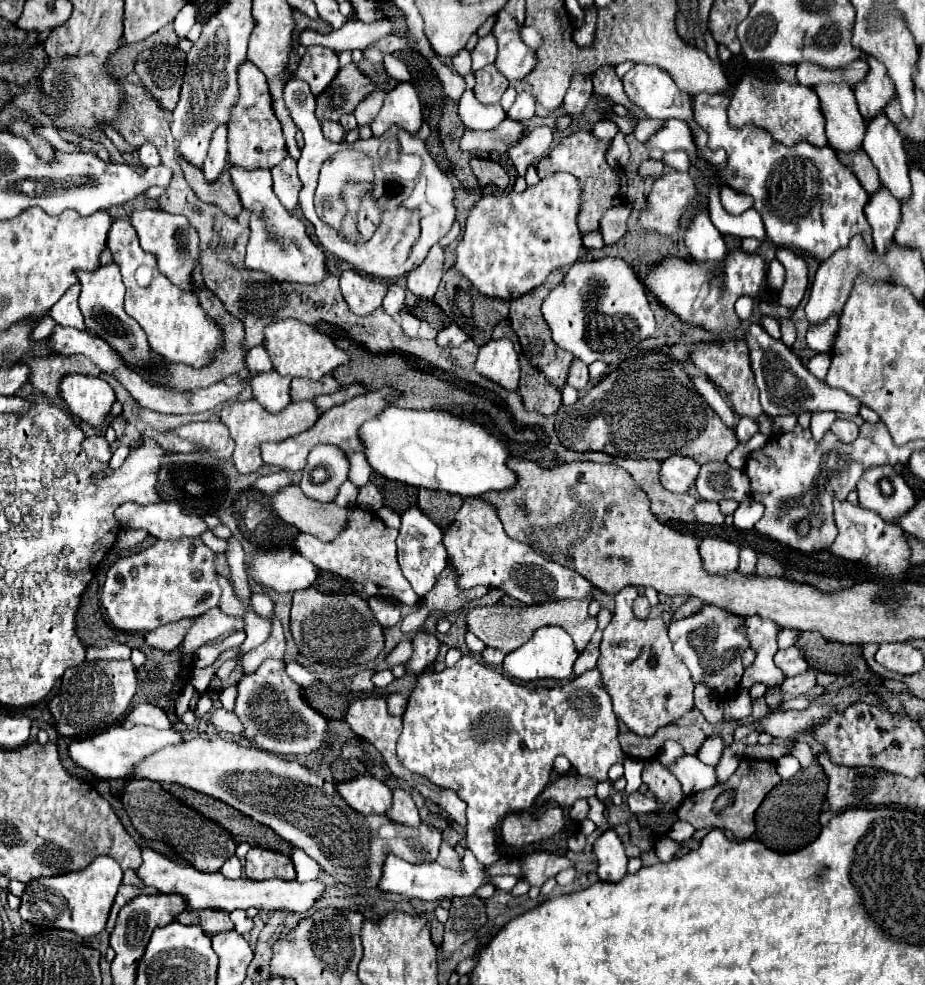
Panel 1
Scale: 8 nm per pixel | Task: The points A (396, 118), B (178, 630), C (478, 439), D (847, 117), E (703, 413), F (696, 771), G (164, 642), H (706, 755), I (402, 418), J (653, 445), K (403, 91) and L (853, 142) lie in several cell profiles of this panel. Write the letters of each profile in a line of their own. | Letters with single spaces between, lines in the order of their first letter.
A K
B G
C I
D L
E J
F
H

